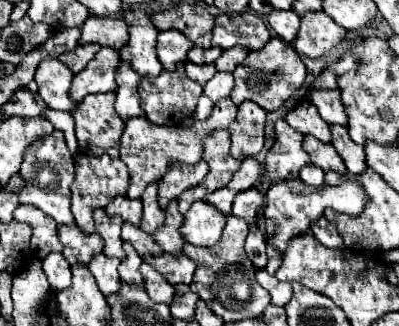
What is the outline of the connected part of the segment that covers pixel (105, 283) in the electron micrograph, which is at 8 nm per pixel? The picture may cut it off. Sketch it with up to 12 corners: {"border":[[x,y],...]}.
{"border":[[103,252],[93,258],[93,272],[103,296],[121,286],[117,258]]}

